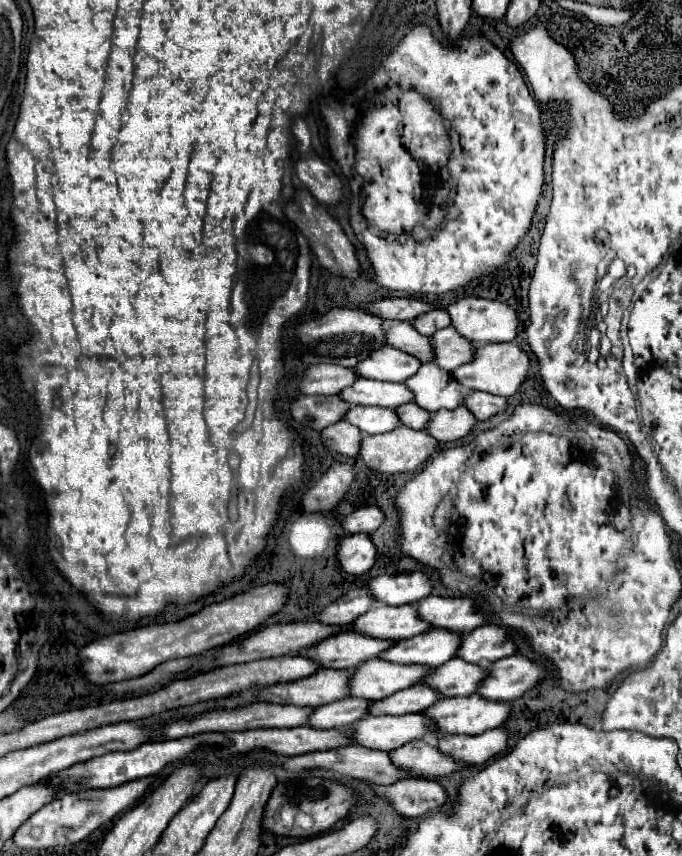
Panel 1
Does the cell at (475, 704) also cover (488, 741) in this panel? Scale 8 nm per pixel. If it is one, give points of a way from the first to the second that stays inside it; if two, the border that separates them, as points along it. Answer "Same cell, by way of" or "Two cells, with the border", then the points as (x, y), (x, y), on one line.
Two cells, with the border (439, 734), (449, 733), (475, 735), (483, 734), (483, 732), (491, 730), (491, 728), (498, 728), (499, 726), (503, 726)

